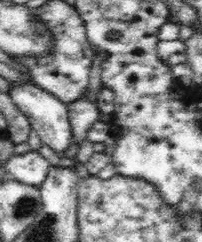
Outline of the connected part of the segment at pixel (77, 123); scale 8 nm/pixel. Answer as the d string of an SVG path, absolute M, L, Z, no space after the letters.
M88 93L83 98L79 98L73 103L67 103L69 110L69 124L73 132L73 145L78 146L79 142L87 137L87 132L95 121L100 121L100 111L95 101L88 100Z

